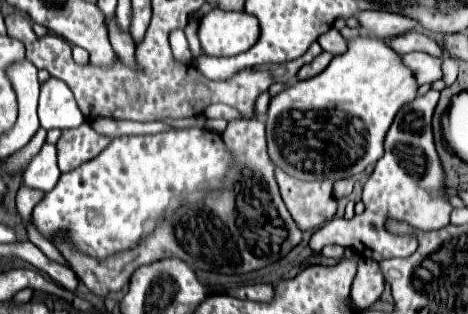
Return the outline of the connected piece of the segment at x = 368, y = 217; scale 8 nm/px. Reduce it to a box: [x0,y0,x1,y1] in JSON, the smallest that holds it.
[310,91,452,259]

